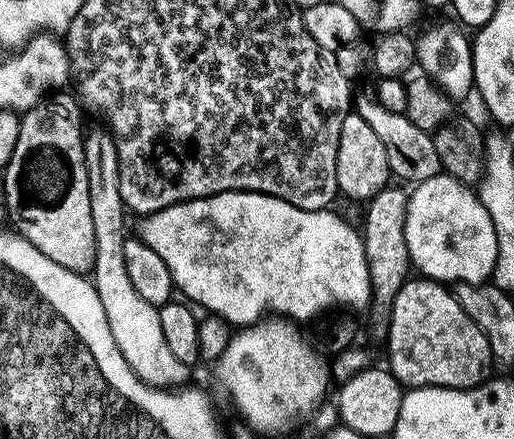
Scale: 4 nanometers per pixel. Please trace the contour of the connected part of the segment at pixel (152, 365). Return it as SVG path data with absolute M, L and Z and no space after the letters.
M108 127L88 129L85 141L85 165L87 186L91 194L91 222L95 225L95 262L91 279L93 289L99 294L99 302L105 311L109 333L115 338L123 358L139 379L158 387L181 386L191 372L190 365L179 362L171 354L159 327L158 305L147 302L137 293L127 278L127 266L123 246L127 239L125 216L127 209L123 194L119 194L119 154L113 133Z

